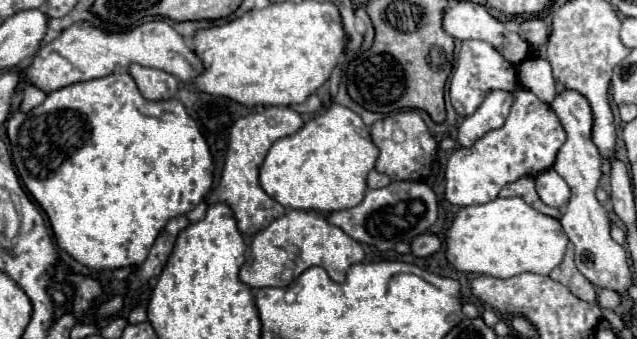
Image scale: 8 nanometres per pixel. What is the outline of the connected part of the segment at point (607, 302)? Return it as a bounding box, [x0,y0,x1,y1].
[598,290,620,308]

